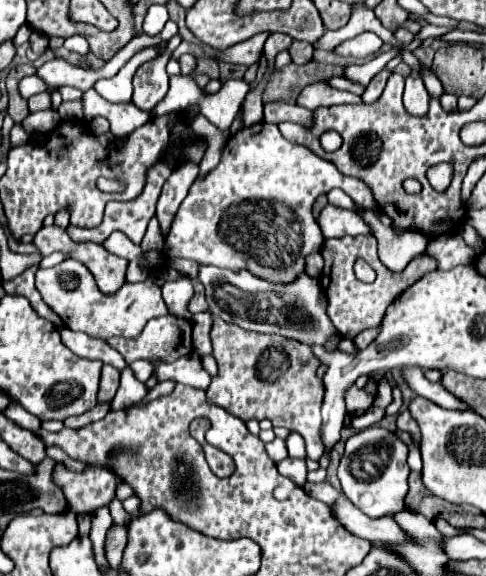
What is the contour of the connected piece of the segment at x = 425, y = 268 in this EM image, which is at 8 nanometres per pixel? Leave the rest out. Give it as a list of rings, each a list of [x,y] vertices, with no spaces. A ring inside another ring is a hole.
[[[344,236],[344,238],[326,238],[324,240],[324,244],[322,244],[322,250],[320,250],[320,254],[322,254],[322,258],[324,258],[324,270],[322,270],[322,274],[320,274],[320,284],[322,284],[322,288],[324,288],[324,292],[326,292],[326,296],[328,296],[328,316],[332,318],[332,322],[334,322],[334,326],[342,332],[342,336],[344,338],[348,338],[348,340],[352,340],[358,332],[362,332],[362,330],[366,330],[366,328],[376,328],[380,322],[382,322],[382,316],[384,316],[384,310],[408,288],[408,286],[412,286],[416,280],[420,280],[424,274],[428,274],[428,272],[432,272],[432,270],[436,270],[438,268],[438,264],[436,264],[436,260],[432,258],[432,256],[428,256],[428,254],[422,254],[422,256],[418,256],[418,258],[414,258],[402,272],[390,272],[390,270],[386,270],[386,272],[378,272],[378,254],[376,254],[376,240],[374,240],[374,236]],[[356,258],[364,258],[376,272],[378,272],[378,278],[376,278],[376,282],[372,282],[372,284],[364,284],[364,282],[360,282],[356,276],[354,276],[354,270],[352,270],[352,266],[354,266],[354,262],[356,262]]]

